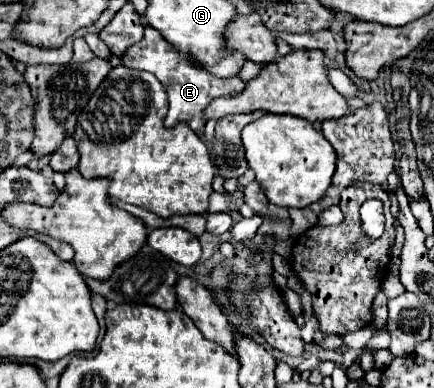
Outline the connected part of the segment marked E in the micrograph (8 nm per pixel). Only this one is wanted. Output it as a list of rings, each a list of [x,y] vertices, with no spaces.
[[[146,26],[144,40],[140,40],[136,46],[132,46],[124,54],[124,64],[130,68],[152,72],[162,82],[164,90],[168,92],[168,104],[170,104],[170,110],[164,118],[164,126],[176,126],[178,122],[192,122],[196,118],[204,120],[204,110],[214,98],[226,96],[226,94],[238,94],[246,86],[240,76],[218,78],[218,76],[210,74],[208,70],[204,70],[202,66],[198,66],[196,62],[188,60],[184,54],[180,54],[176,48],[172,48],[172,44],[166,42],[162,38],[162,34],[152,26]]]

